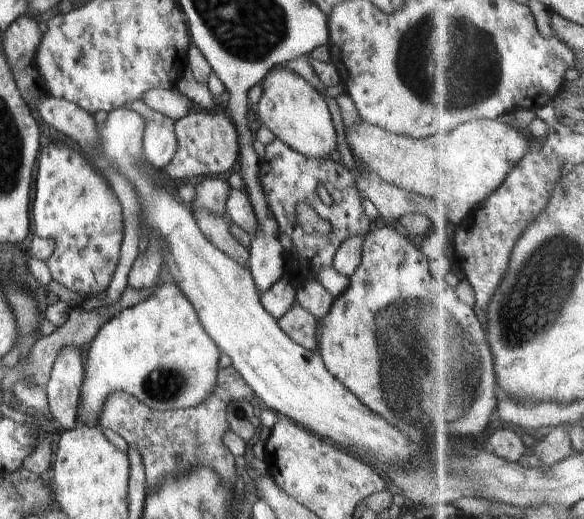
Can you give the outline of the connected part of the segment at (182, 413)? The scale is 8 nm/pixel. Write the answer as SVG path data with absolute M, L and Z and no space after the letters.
M233 366L221 368L217 372L217 382L213 392L197 406L187 409L174 409L171 411L151 410L149 406L137 401L137 398L125 392L113 392L103 406L103 414L99 416L102 427L115 431L125 440L133 450L141 456L146 474L146 488L149 494L157 492L169 478L181 478L197 466L205 466L217 474L221 486L235 490L237 482L234 457L223 444L223 434L230 430L225 410L233 400L247 400L249 403L257 396L245 384L245 380L237 373Z

